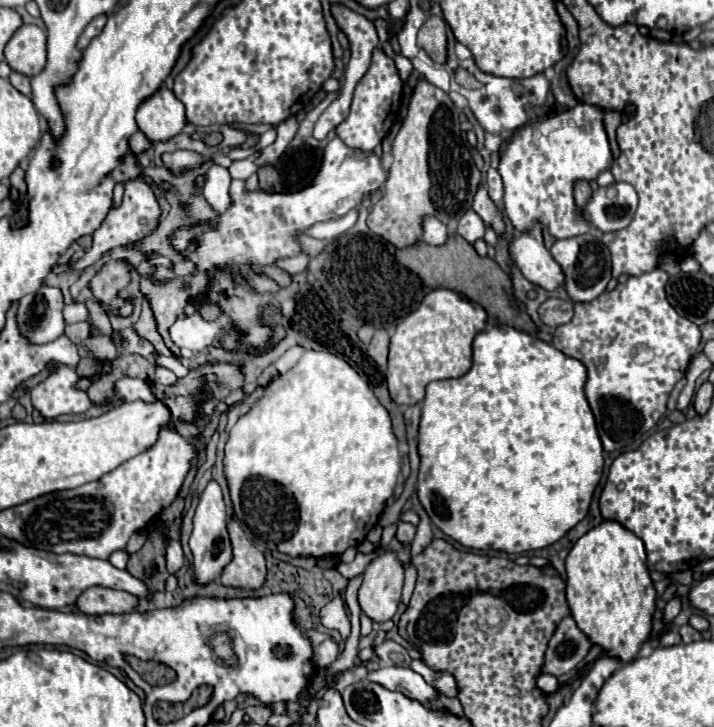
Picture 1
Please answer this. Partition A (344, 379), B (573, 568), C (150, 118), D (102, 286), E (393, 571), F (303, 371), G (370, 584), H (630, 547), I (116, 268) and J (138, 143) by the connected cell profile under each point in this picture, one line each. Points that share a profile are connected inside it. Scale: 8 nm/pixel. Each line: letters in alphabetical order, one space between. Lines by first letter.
A F
B H
C
D I
E G
J

